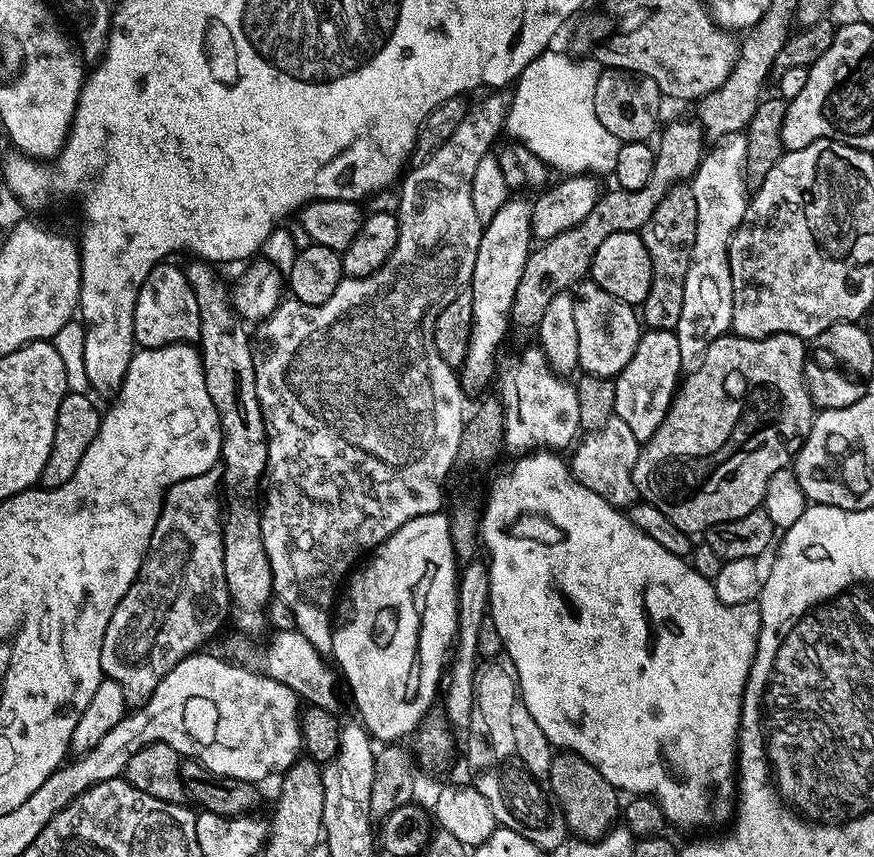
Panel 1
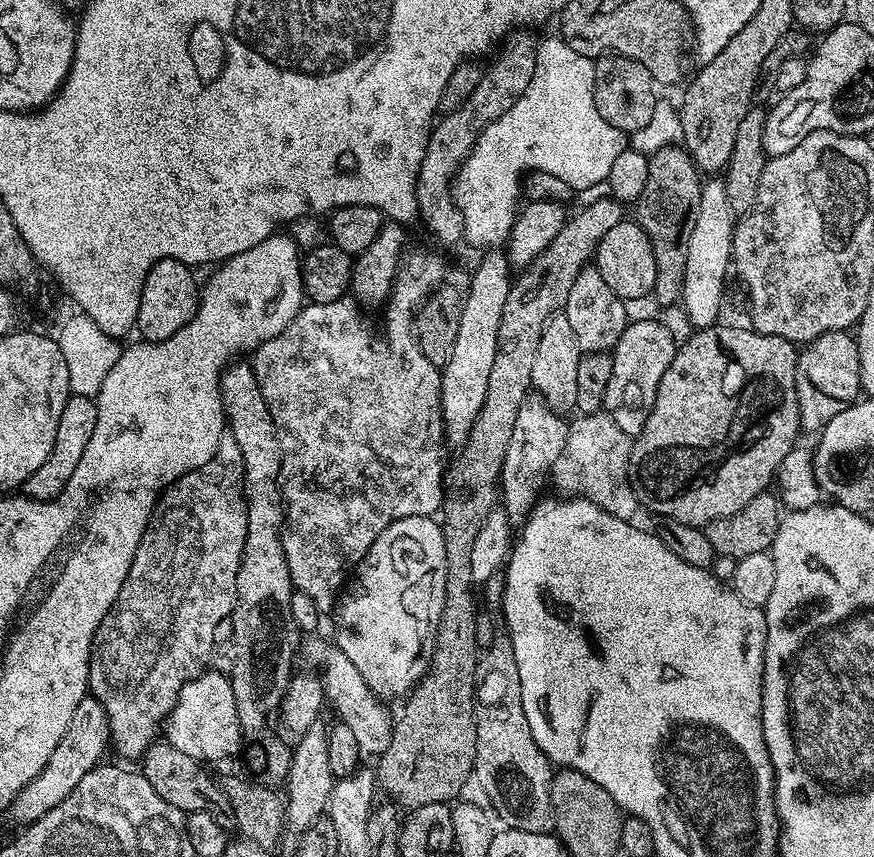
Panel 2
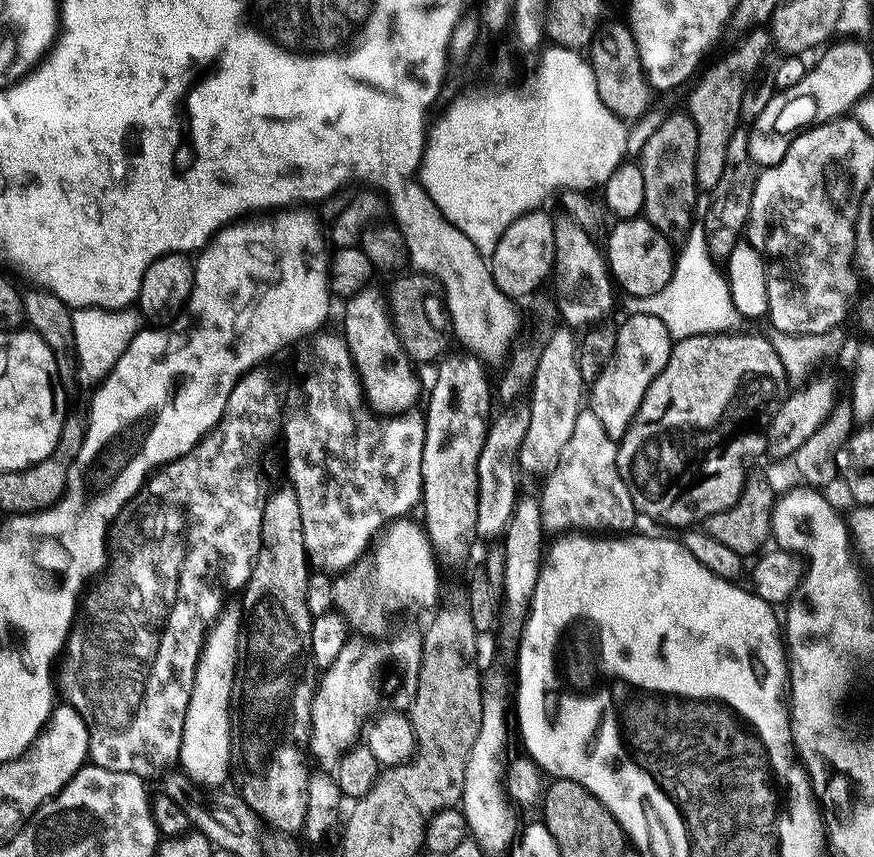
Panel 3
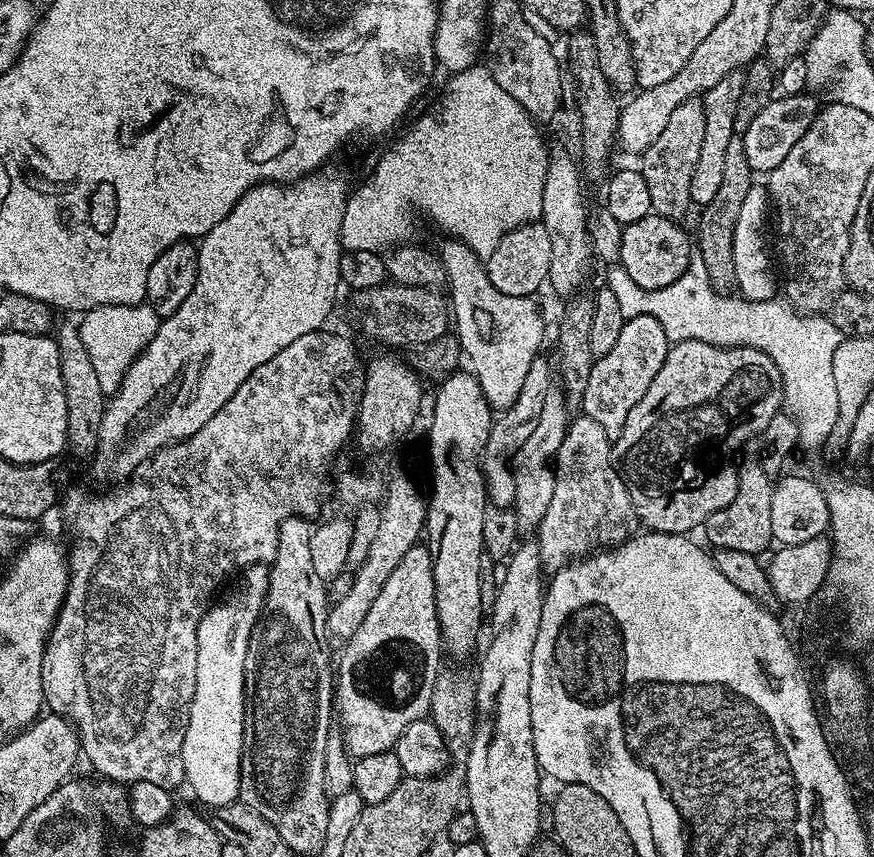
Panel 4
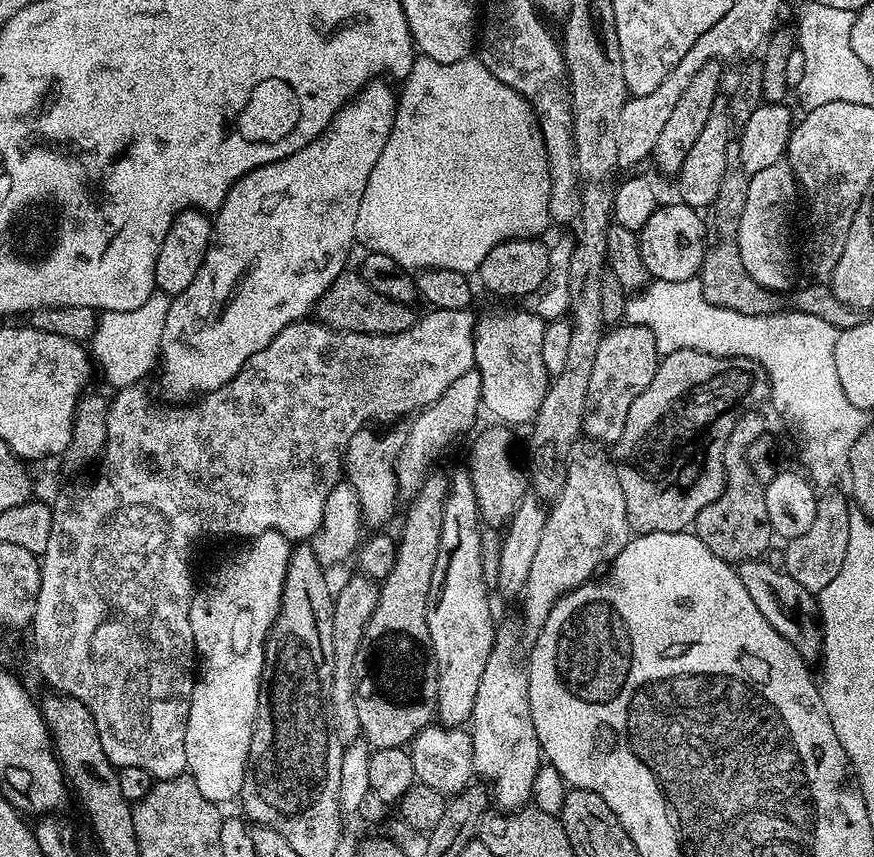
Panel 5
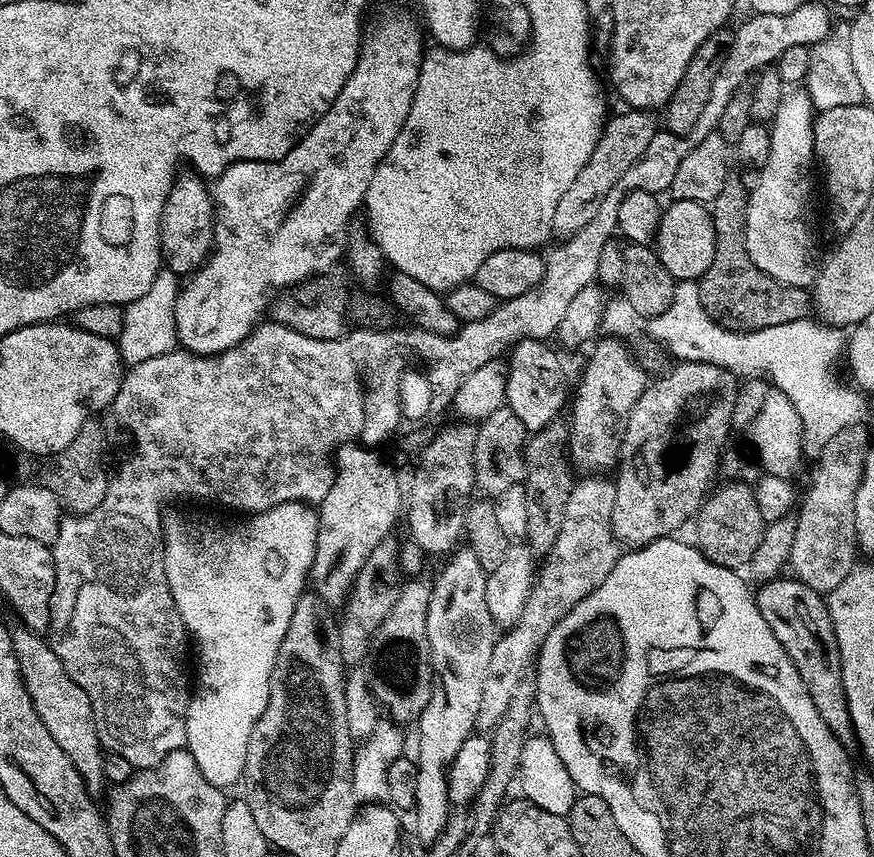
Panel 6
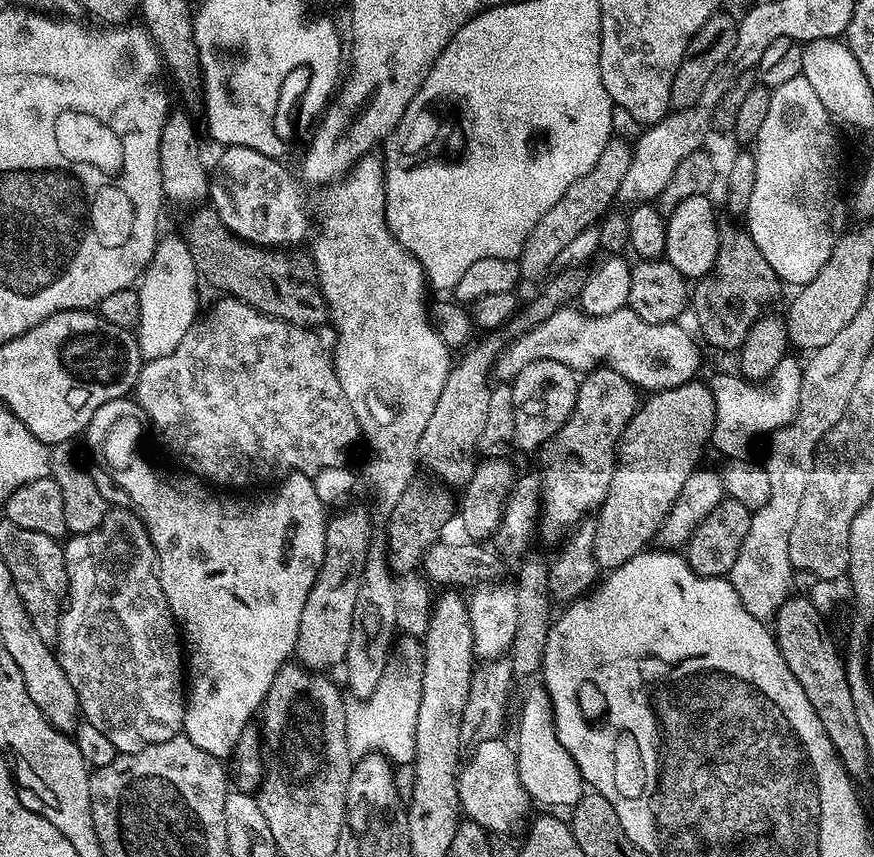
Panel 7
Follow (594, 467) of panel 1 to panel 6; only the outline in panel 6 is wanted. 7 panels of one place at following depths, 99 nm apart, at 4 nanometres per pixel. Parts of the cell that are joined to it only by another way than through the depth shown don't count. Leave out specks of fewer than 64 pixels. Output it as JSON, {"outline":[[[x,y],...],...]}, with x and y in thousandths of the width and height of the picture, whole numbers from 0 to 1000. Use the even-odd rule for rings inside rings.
{"outline":[[[677,553],[658,561],[652,586],[648,586],[648,604],[643,604],[638,628],[629,637],[627,648],[617,655],[602,707],[597,707],[597,716],[593,716],[593,726],[588,726],[569,746],[565,758],[561,758],[556,791],[551,795],[551,824],[545,839],[546,851],[568,848],[574,833],[579,833],[579,824],[584,824],[584,814],[588,814],[588,805],[593,805],[593,796],[605,785],[629,735],[634,735],[634,730],[638,730],[638,726],[643,726],[643,721],[648,721],[670,693],[684,688],[684,684],[698,674],[698,665],[703,665],[712,648],[712,636],[700,617],[704,580],[704,564],[690,554]]]}

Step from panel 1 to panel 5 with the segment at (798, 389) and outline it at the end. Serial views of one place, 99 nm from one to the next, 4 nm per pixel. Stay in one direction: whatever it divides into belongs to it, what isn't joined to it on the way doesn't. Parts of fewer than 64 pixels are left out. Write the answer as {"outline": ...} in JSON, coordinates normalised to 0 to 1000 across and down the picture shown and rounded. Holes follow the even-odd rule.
{"outline":[[[778,407],[752,424],[744,450],[725,464],[725,474],[716,483],[712,511],[703,519],[703,540],[707,562],[712,562],[712,581],[716,581],[716,600],[729,622],[780,621],[795,613],[799,595],[812,590],[828,574],[828,531],[840,492],[850,481],[870,474],[873,467],[875,470],[882,460],[876,432],[858,418],[819,417]]]}

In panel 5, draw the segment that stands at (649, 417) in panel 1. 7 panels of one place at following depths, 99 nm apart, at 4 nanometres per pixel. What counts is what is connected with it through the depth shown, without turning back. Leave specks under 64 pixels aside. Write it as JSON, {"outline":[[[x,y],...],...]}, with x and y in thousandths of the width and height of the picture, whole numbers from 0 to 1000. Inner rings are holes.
{"outline":[[[711,376],[697,382],[686,396],[684,413],[680,417],[680,432],[675,436],[675,455],[670,460],[670,478],[668,480],[667,508],[674,509],[674,515],[686,520],[703,520],[707,511],[712,511],[712,501],[716,498],[716,483],[721,483],[721,474],[725,474],[725,464],[744,450],[751,435],[753,412],[749,404],[748,390],[737,379],[723,379]]]}

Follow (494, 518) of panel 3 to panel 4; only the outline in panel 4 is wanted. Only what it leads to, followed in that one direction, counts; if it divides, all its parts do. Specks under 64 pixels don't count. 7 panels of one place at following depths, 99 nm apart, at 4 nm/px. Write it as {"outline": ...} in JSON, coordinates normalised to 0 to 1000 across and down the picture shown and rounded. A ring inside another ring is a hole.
{"outline":[[[622,413],[613,414],[611,422],[606,422],[606,433],[603,434],[602,442],[597,446],[593,464],[584,475],[569,484],[563,494],[562,504],[551,529],[550,546],[554,550],[558,582],[564,592],[581,593],[587,589],[589,566],[586,537],[602,512],[611,506],[611,501],[616,497],[617,484],[620,483],[620,471],[625,467],[625,456],[632,450],[633,443],[633,426],[632,429],[627,426]]]}

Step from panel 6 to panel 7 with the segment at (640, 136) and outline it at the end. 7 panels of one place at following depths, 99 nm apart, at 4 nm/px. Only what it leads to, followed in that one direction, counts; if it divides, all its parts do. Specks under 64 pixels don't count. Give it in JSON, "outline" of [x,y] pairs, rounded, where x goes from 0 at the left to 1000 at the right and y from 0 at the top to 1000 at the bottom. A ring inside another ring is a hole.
{"outline":[[[708,159],[696,163],[689,181],[680,191],[678,198],[672,201],[666,208],[658,210],[652,221],[643,226],[638,233],[617,256],[600,285],[593,300],[596,323],[603,327],[613,327],[620,323],[632,310],[640,305],[643,292],[648,289],[666,271],[678,265],[692,251],[704,235],[707,217],[712,215],[713,204],[721,196],[723,188],[722,167],[714,166]]]}

